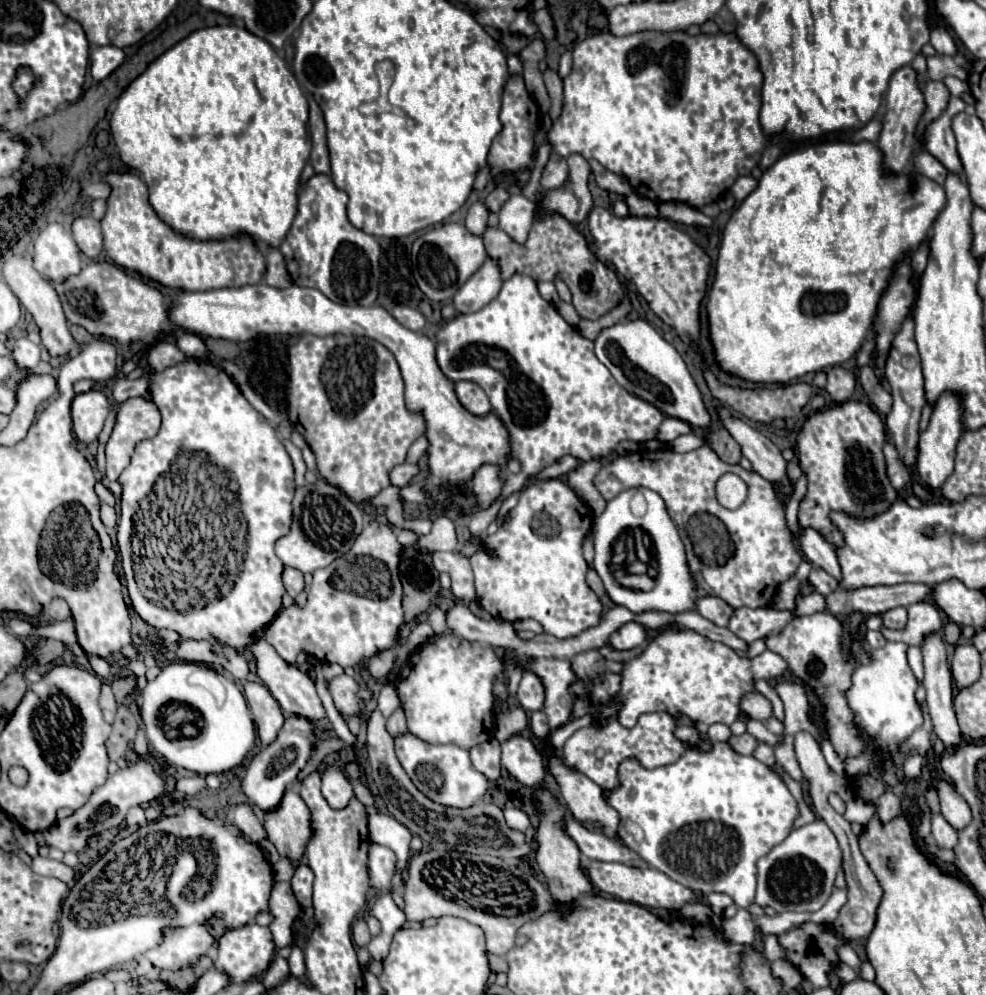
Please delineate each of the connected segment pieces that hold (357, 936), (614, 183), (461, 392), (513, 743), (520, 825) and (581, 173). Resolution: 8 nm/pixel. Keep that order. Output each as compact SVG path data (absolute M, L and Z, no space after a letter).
M358 920L358 922L354 924L354 928L352 928L352 938L354 938L354 942L356 942L358 948L366 948L366 946L368 946L368 942L370 942L372 936L370 936L368 926L366 926L364 920Z
M590 160L590 166L592 166L592 174L594 174L594 180L596 184L602 188L602 190L608 190L608 192L614 192L614 194L620 194L620 196L626 196L632 192L630 184L618 176L618 174L612 174L608 172L606 168L602 168L602 164L598 160Z
M468 380L456 382L456 394L458 394L458 400L464 404L464 408L474 412L476 416L484 416L490 412L488 396L478 384L468 382Z
M518 734L510 736L500 744L502 748L502 766L524 786L540 786L546 774L544 758L532 740L522 738Z
M504 808L504 818L506 818L506 824L508 824L510 830L524 832L530 826L528 816L522 810L518 810L518 808Z
M570 154L568 166L570 166L570 182L558 190L548 190L540 204L540 210L544 214L550 212L560 214L568 222L580 224L592 210L592 196L588 190L590 166L588 160L582 158L580 154Z

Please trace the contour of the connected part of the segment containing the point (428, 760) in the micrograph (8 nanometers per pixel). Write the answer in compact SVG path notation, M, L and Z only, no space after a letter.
M404 734L396 738L396 754L406 774L414 782L414 786L432 802L450 806L450 808L470 808L476 800L486 794L488 780L482 776L470 762L470 754L454 744L432 746L428 742L418 740L412 734Z

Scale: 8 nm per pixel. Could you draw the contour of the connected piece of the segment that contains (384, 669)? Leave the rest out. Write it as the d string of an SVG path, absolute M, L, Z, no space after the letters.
M384 650L384 652L380 652L380 654L376 654L376 656L370 658L368 670L370 670L370 674L374 678L380 680L380 678L386 678L386 674L392 668L392 664L394 664L394 652L392 650Z

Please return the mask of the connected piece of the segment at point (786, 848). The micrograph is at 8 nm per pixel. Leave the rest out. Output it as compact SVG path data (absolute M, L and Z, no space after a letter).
M824 820L794 830L782 844L758 860L758 888L756 904L760 908L774 908L776 912L810 912L826 904L834 890L834 878L840 872L842 852L836 836L830 832Z

